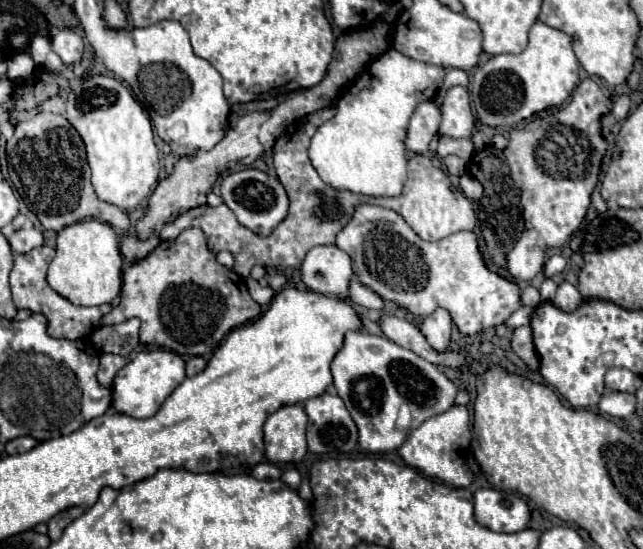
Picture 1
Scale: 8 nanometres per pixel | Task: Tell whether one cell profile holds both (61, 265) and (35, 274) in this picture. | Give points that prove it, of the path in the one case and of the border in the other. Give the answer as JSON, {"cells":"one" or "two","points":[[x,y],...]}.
{"cells":"two","points":[[56,248],[54,259],[51,261],[46,274],[51,289],[56,291],[61,297],[68,299],[73,305],[83,307],[104,304],[113,305]]}

